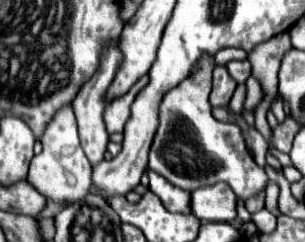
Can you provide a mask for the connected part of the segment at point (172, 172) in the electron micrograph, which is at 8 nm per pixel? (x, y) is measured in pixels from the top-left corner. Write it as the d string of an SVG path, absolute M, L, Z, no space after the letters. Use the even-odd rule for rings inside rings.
M203 53L195 65L195 73L163 95L159 103L159 127L149 151L149 169L185 191L227 183L239 199L247 201L267 187L269 177L265 175L265 169L253 161L243 131L233 123L217 121L213 117L209 103L213 67L215 57Z

